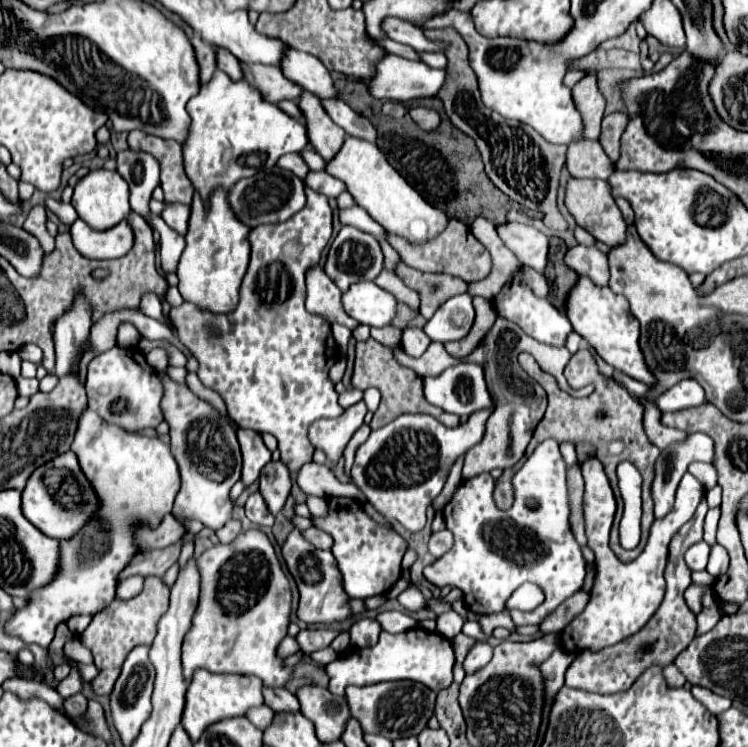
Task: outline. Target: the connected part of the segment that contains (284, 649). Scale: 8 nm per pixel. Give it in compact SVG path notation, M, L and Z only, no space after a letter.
M286 636L284 642L280 642L280 650L278 650L278 654L280 654L282 658L288 658L288 656L292 656L292 654L296 654L296 652L298 652L298 644L296 644L296 640L290 638L290 636Z

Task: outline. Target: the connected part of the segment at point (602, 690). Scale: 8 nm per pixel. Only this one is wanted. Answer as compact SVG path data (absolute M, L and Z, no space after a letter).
M702 498L700 506L696 508L696 514L676 532L676 536L670 542L668 566L664 572L666 596L664 596L664 602L660 604L658 612L654 614L654 618L650 618L650 622L640 632L632 634L630 638L626 638L610 648L604 648L598 652L576 654L574 662L566 670L564 684L568 688L580 688L586 692L596 692L596 694L614 694L614 692L628 690L634 684L634 680L648 666L654 666L654 664L668 666L690 644L690 640L696 634L696 616L690 612L690 608L686 606L686 600L684 600L684 590L692 584L692 580L690 580L692 572L688 570L688 566L684 562L684 550L688 550L694 542L702 540L702 524L704 524L706 512L708 512L706 498Z

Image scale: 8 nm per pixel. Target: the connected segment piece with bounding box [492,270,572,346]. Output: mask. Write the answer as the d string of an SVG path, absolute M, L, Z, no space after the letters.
M522 270L512 274L512 278L508 278L508 282L502 286L500 294L494 296L492 306L498 312L498 316L502 316L502 318L506 318L510 322L516 322L528 336L532 336L538 342L546 342L546 344L554 344L554 346L564 346L566 336L572 332L572 326L570 326L568 318L562 312L558 312L548 300L536 298L532 294L532 290L528 290L528 286L524 286Z

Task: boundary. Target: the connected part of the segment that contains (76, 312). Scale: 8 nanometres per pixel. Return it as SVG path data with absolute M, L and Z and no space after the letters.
M76 296L72 302L72 310L62 314L54 324L54 344L56 344L56 376L64 376L70 372L72 364L80 358L82 344L90 334L92 326L92 306Z

